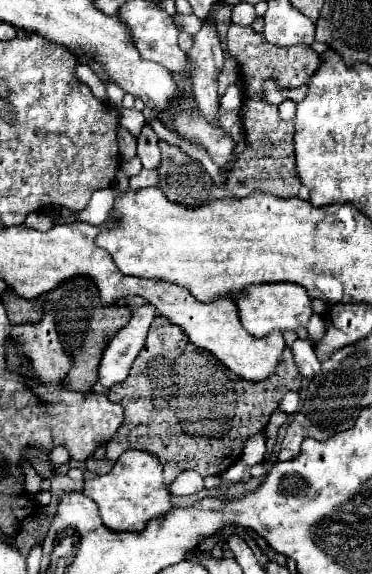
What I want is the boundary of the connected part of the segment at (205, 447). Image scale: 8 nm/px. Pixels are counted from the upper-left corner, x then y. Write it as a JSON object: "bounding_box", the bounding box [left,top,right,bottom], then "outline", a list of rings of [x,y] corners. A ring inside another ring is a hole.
{"bounding_box":[85,317,301,489],"outline":[[[155,317],[153,325],[149,329],[149,335],[147,335],[147,343],[141,349],[139,357],[135,359],[127,381],[109,389],[109,399],[113,403],[123,405],[125,421],[117,429],[111,443],[105,447],[105,457],[103,459],[91,457],[85,461],[87,471],[91,471],[95,475],[109,473],[113,469],[117,457],[123,455],[123,449],[139,449],[139,451],[149,451],[151,455],[155,455],[159,459],[159,463],[165,469],[163,481],[165,481],[167,489],[181,471],[193,469],[201,477],[221,475],[227,471],[227,467],[231,467],[241,457],[245,441],[251,435],[265,429],[271,413],[279,407],[281,397],[287,391],[301,389],[301,375],[295,367],[295,361],[293,361],[289,349],[283,351],[279,367],[275,367],[275,373],[271,377],[267,377],[267,381],[261,381],[261,383],[239,379],[239,375],[231,373],[213,355],[191,355],[195,349],[197,347],[187,341],[185,333],[179,327],[171,325],[163,317]]]}

